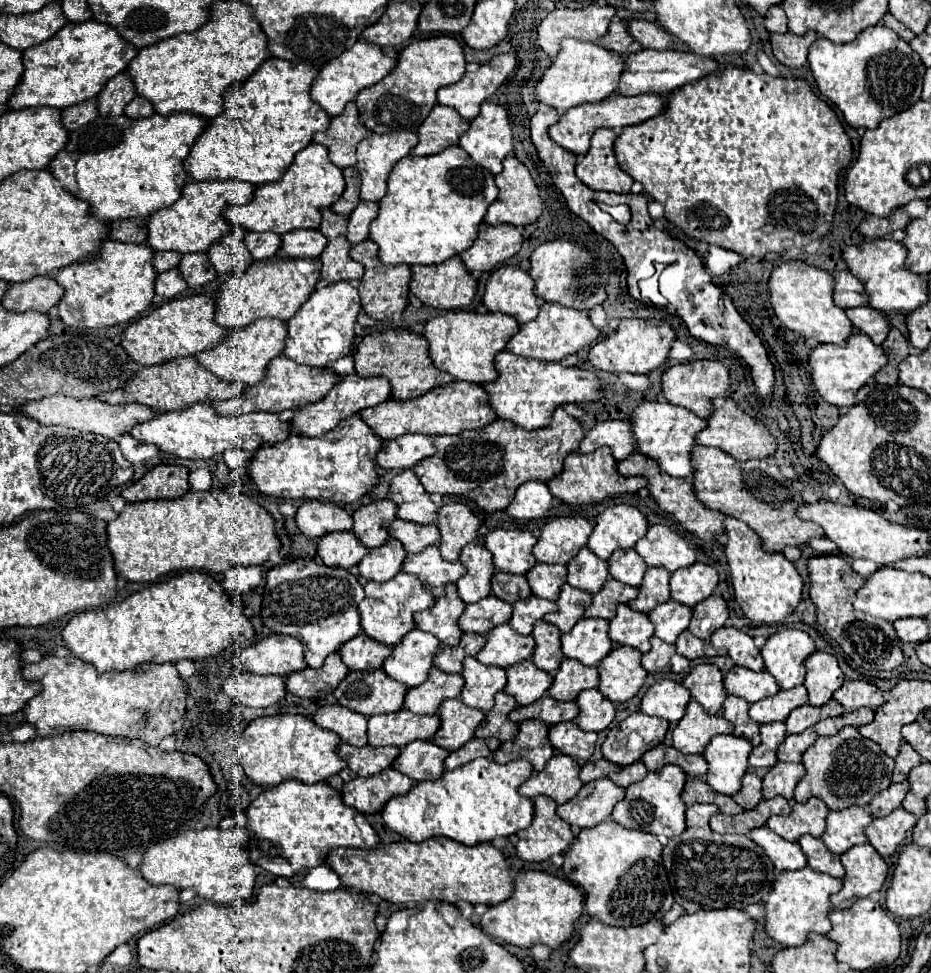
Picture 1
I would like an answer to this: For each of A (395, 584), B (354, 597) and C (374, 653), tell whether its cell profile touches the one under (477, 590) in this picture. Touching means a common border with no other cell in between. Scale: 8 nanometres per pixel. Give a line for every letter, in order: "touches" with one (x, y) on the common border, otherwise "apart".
A: apart
B: apart
C: apart

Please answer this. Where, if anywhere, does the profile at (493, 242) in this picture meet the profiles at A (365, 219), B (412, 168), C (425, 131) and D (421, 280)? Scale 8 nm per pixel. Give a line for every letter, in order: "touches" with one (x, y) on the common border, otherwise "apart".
A: apart
B: touches (474, 239)
C: apart
D: touches (464, 264)

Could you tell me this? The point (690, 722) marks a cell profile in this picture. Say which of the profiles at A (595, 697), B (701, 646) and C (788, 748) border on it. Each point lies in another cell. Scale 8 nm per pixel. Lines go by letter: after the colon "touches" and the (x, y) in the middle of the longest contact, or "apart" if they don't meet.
A: apart
B: apart
C: apart

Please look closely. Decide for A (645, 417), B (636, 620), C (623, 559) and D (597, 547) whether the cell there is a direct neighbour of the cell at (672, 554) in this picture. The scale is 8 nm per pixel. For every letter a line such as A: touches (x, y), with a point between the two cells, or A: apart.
A: apart
B: apart
C: touches (641, 557)
D: touches (641, 538)

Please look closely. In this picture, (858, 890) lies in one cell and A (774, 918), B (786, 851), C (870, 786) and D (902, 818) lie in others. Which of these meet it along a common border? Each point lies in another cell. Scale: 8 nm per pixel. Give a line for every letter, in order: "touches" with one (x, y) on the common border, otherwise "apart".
A: touches (836, 893)
B: apart
C: apart
D: touches (876, 850)

